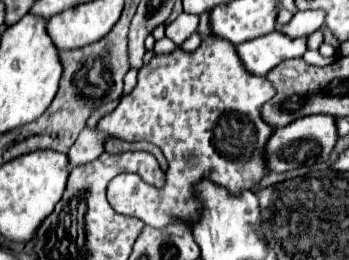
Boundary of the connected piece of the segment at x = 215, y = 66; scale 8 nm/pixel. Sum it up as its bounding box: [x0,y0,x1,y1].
[69,35,273,229]

